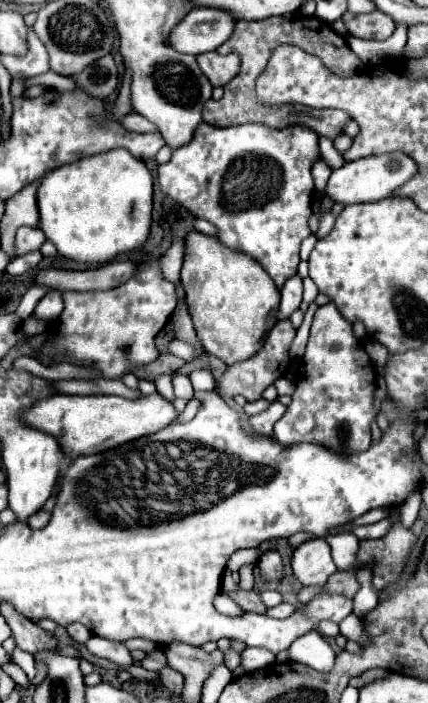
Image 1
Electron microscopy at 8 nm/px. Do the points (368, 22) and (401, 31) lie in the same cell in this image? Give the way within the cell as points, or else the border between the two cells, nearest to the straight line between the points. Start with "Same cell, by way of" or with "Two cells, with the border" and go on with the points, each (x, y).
Two cells, with the border (347, 35), (364, 40), (384, 41), (385, 39), (389, 39), (389, 37), (393, 35), (394, 30), (396, 29), (396, 24)

